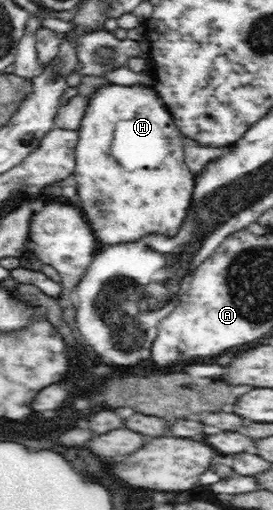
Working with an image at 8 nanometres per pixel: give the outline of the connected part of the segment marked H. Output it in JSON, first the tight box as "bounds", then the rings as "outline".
{"bounds":[73,83,195,245],"outline":[[[108,83],[94,91],[90,97],[90,103],[86,107],[86,114],[78,127],[78,143],[76,143],[75,149],[75,169],[73,174],[76,178],[77,195],[80,195],[80,201],[82,201],[82,209],[84,209],[84,215],[90,225],[92,225],[92,231],[94,235],[102,241],[102,243],[108,243],[108,245],[116,245],[116,243],[126,243],[126,241],[136,241],[136,239],[142,239],[146,235],[152,235],[152,233],[158,233],[161,237],[174,238],[179,233],[178,229],[182,227],[184,219],[186,219],[188,209],[192,203],[192,191],[195,190],[195,176],[189,170],[187,163],[185,162],[183,135],[176,127],[172,115],[168,109],[164,106],[160,100],[159,94],[152,88],[142,84],[136,84],[133,86],[122,86],[114,83]]]}

